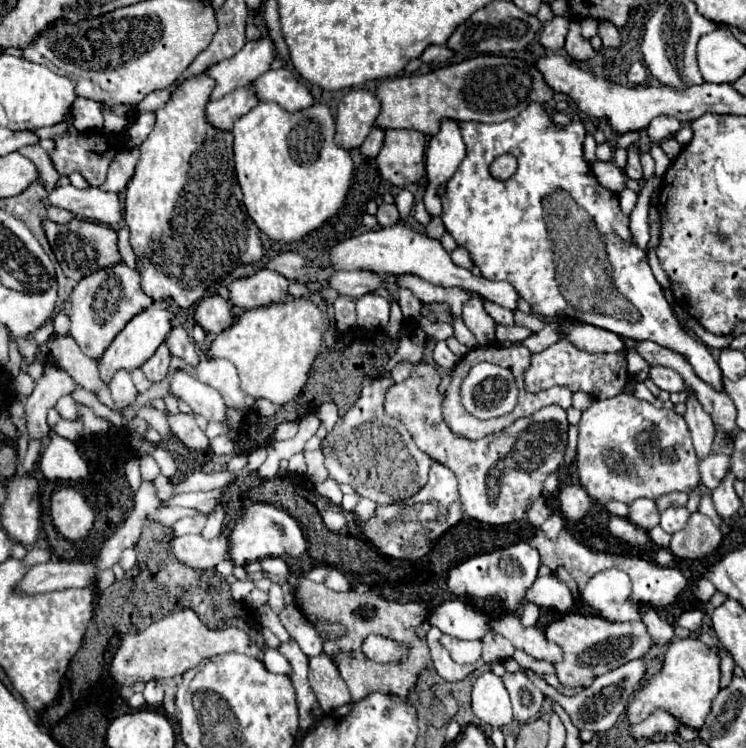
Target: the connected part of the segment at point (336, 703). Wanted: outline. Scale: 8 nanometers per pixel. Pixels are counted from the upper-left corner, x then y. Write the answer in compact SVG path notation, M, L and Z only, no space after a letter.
M325 655L309 659L309 685L325 713L351 701L347 683L341 679L335 663Z

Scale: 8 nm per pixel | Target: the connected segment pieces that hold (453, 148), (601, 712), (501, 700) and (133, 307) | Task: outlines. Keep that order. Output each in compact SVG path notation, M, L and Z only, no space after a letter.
M443 121L441 131L431 137L427 147L427 177L429 187L441 187L457 171L457 165L465 157L465 143L455 121Z
M639 657L639 659L633 659L625 665L597 677L591 687L583 689L575 697L565 697L563 695L557 703L569 713L569 717L575 723L577 729L587 727L587 729L593 729L593 731L609 731L617 723L621 713L627 709L633 695L641 689L643 679L645 679L645 661Z
M485 671L473 685L473 713L491 727L505 727L513 721L509 693L501 677Z
M125 263L101 269L97 273L91 273L89 277L83 277L75 285L71 293L69 333L87 357L99 359L101 353L109 347L109 341L113 341L113 337L127 325L127 321L145 311L149 305L153 305L153 299L141 289L141 277L137 269L129 269Z

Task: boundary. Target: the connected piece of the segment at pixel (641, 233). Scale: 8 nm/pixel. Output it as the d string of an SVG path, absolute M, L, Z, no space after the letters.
M651 177L649 183L645 183L645 187L639 193L639 201L633 209L633 213L629 215L631 223L631 235L633 235L633 243L637 247L641 247L643 251L647 251L649 239L651 239L651 227L649 227L649 209L651 209L651 191L659 189L659 177Z

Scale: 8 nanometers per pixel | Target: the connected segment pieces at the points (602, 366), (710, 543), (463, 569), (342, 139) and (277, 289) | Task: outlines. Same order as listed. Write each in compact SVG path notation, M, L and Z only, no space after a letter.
M567 339L557 341L545 351L531 355L531 367L525 373L525 389L531 393L545 391L551 387L569 387L571 393L585 391L595 399L609 399L623 391L623 385L629 381L627 359L623 353L585 353L569 345Z
M695 511L687 527L673 533L671 539L671 553L681 559L701 559L711 555L723 541L721 529L703 513Z
M521 541L521 543L509 545L505 549L493 551L493 553L471 557L465 563L453 567L449 571L447 585L449 585L449 591L455 595L473 597L485 611L491 611L495 607L513 609L513 605L517 605L517 601L525 595L525 589L537 579L539 565L541 565L541 561L539 561L537 549L533 549L529 543Z
M357 89L343 95L335 117L335 143L343 149L357 149L369 135L379 109L379 101L369 91Z
M259 269L251 277L231 281L231 303L243 309L257 309L263 305L283 303L289 297L291 283L291 279L283 277L273 269Z

